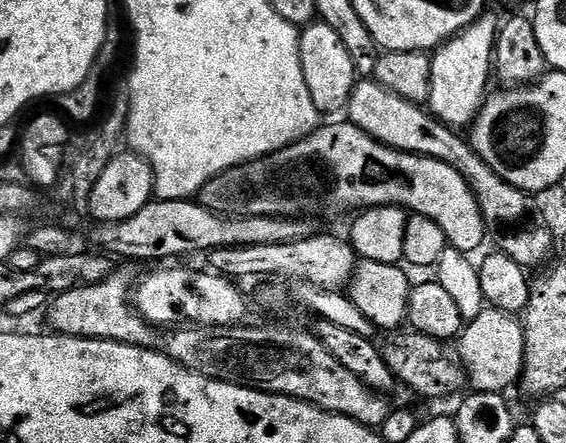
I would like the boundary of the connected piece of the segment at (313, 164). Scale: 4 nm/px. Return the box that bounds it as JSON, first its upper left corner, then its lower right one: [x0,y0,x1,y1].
[199,123,487,255]

